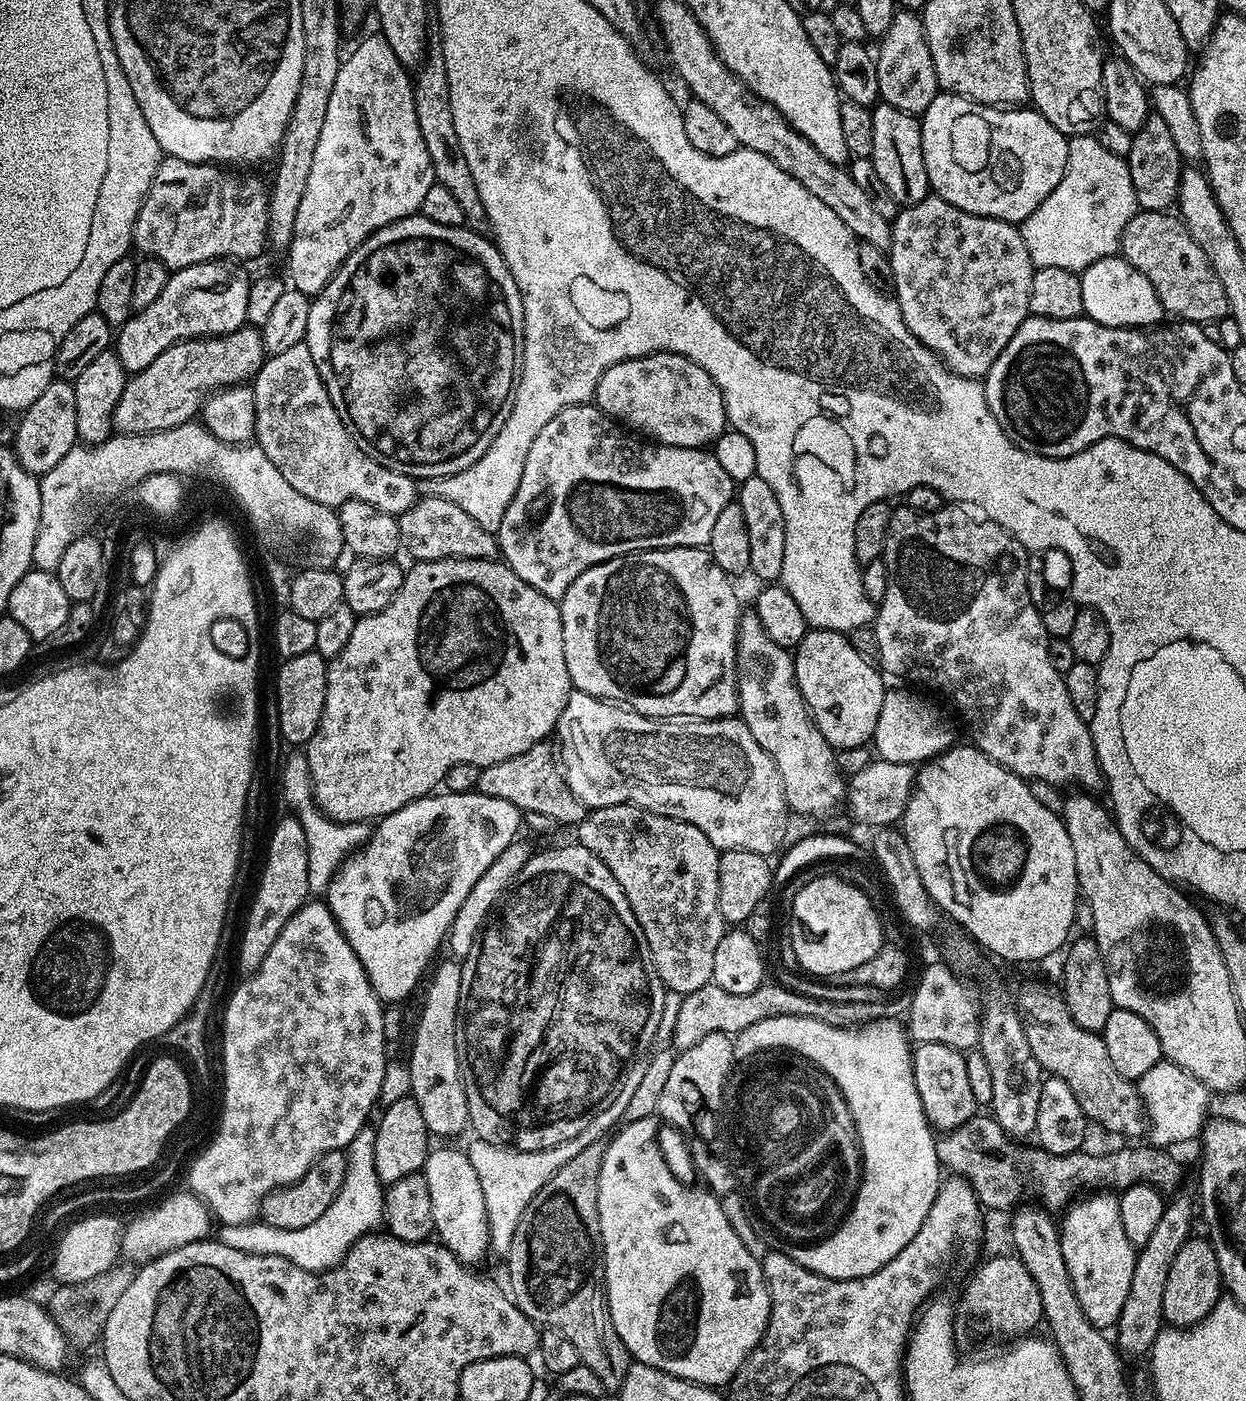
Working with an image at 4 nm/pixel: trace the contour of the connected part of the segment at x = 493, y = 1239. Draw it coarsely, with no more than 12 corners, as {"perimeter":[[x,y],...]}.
{"perimeter":[[632,1064],[614,1102],[582,1134],[527,1152],[472,1138],[490,1248],[507,1253],[526,1206],[566,1162],[624,1120],[645,1071]]}

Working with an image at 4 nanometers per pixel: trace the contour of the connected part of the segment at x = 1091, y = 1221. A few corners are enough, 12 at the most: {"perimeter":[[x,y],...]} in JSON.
{"perimeter":[[1096,1190],[1058,1224],[1074,1294],[1115,1329],[1138,1248],[1119,1199]]}

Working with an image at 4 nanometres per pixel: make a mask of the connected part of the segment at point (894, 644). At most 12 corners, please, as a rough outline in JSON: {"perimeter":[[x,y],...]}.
{"perimeter":[[893,511],[879,667],[1023,780],[1096,790],[1029,549]]}

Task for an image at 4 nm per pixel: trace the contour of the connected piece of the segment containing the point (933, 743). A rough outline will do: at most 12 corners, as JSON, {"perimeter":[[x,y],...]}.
{"perimeter":[[908,686],[882,698],[874,752],[923,765],[957,743],[952,724]]}

